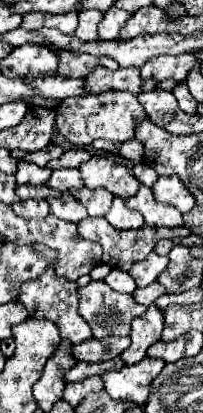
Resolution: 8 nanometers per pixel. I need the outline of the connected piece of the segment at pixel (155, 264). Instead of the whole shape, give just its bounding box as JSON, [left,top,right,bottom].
[130,252,168,288]

